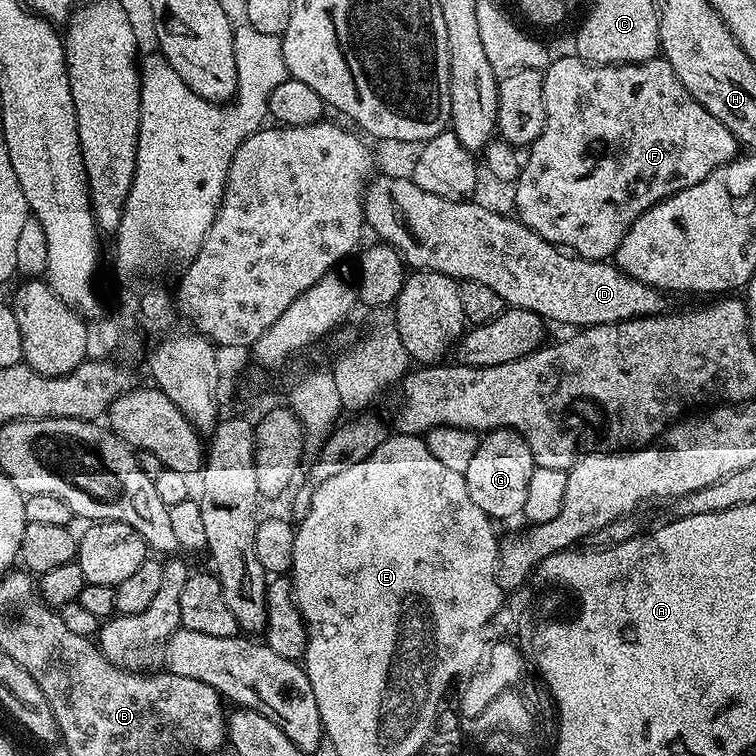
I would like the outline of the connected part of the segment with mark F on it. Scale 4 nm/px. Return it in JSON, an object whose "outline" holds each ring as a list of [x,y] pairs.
{"outline":[[[569,54],[569,56],[560,56],[557,60],[555,57],[548,67],[543,69],[543,74],[544,129],[539,138],[527,149],[528,156],[526,152],[520,177],[514,181],[514,189],[516,188],[516,209],[514,212],[525,226],[534,230],[534,234],[546,238],[546,242],[557,244],[558,247],[577,256],[585,256],[587,260],[602,261],[615,257],[618,246],[630,230],[630,226],[646,210],[650,210],[666,197],[702,182],[702,178],[706,178],[715,168],[721,168],[729,160],[737,159],[738,141],[736,136],[730,134],[730,130],[726,130],[726,126],[722,126],[722,122],[718,122],[718,118],[714,118],[714,114],[707,112],[688,93],[686,86],[682,86],[682,82],[678,82],[678,74],[674,74],[668,61],[663,58],[653,58],[637,64],[588,64],[579,56]]]}

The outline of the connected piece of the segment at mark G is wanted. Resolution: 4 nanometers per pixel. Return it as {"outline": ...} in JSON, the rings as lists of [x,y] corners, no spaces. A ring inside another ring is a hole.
{"outline":[[[496,428],[485,433],[478,441],[476,450],[464,473],[466,488],[482,512],[495,521],[520,516],[525,508],[527,487],[535,464],[526,440],[517,431]]]}

